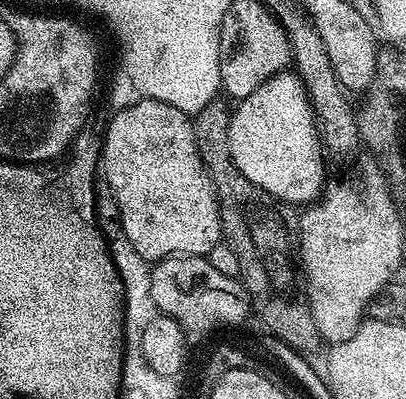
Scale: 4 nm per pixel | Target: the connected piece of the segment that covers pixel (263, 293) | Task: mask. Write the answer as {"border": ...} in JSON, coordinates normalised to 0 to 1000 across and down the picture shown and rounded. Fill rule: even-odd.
{"border":[[[537,243],[475,298],[485,371],[534,479],[552,607],[579,624],[579,644],[589,644],[589,697],[621,742],[621,777],[653,807],[653,830],[729,880],[764,885],[793,867],[796,852],[771,810],[761,744],[746,727],[746,699],[736,687],[734,541],[714,511],[667,494],[638,474],[638,464],[618,464],[618,454],[589,434],[564,361],[567,286],[567,261]]]}

